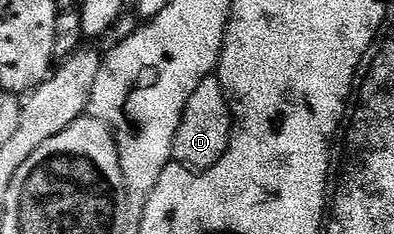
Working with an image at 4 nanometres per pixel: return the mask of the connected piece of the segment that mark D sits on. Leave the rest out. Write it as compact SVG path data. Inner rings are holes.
M209 75L200 82L185 105L184 116L172 144L172 159L189 170L209 170L228 150L232 126L232 105L217 76Z

